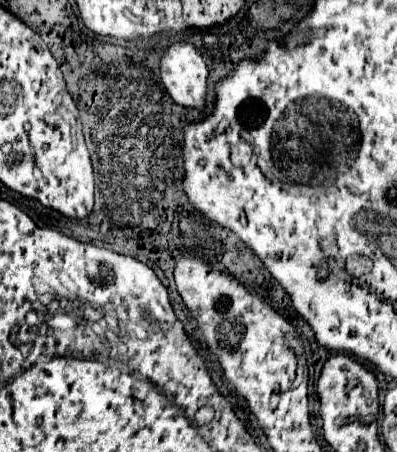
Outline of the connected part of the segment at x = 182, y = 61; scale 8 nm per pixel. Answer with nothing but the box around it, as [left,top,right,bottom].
[160,44,208,110]

